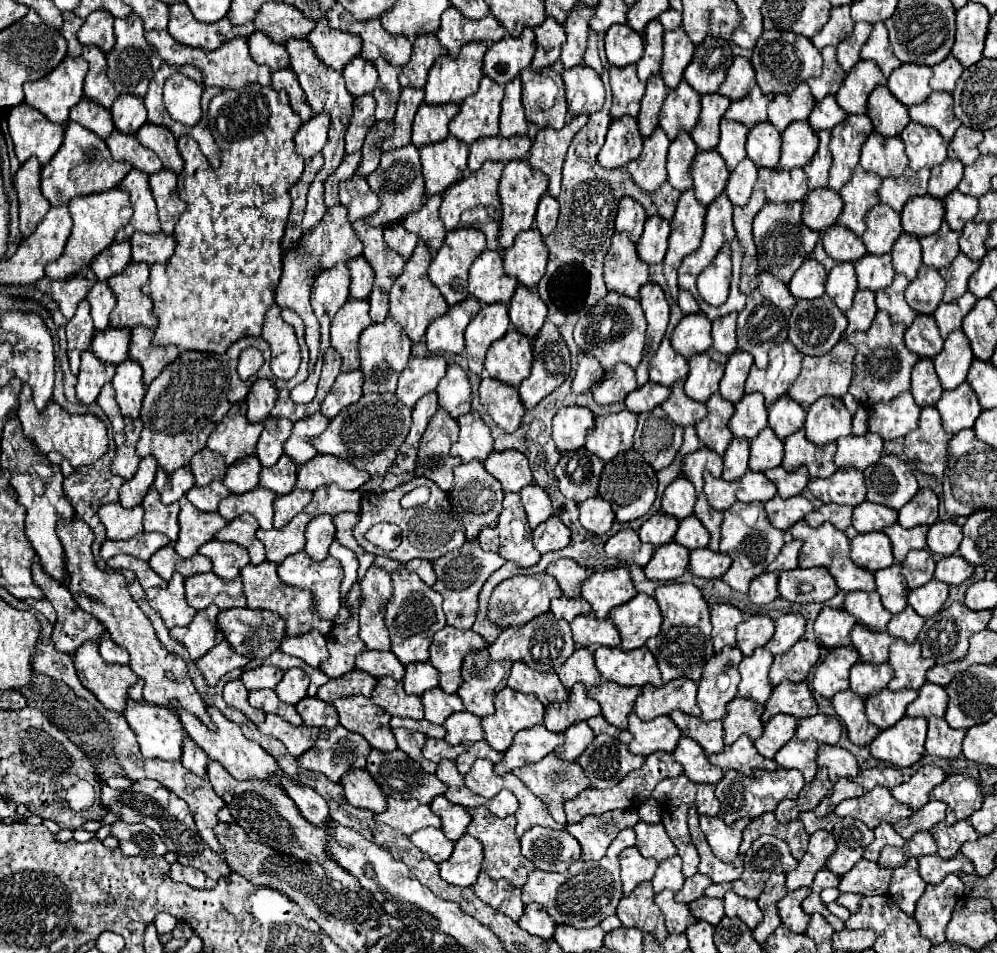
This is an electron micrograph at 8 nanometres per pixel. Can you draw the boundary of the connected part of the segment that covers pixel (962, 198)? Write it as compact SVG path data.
M953 190L945 198L945 222L953 230L963 230L967 222L971 222L977 214L977 198L961 194L959 190Z

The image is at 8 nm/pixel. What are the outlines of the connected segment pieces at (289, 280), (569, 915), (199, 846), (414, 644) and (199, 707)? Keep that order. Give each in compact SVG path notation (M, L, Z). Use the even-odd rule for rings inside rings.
M337 204L325 212L323 220L317 224L317 230L313 230L313 234L305 234L299 240L299 246L291 252L285 252L285 256L283 256L283 274L281 274L281 280L275 290L275 304L279 308L295 310L301 316L303 326L305 326L305 340L307 340L309 356L311 356L309 370L313 370L313 364L319 356L319 322L317 322L311 302L309 302L309 294L311 294L315 276L321 270L327 270L339 262L349 262L349 260L361 256L361 252L363 252L363 242L357 238L357 232L353 230L353 226L347 218L347 208Z
M625 828L617 834L617 838L607 848L607 854L599 862L583 862L577 860L573 866L569 866L567 872L555 874L555 872L541 872L533 870L527 876L525 886L521 888L521 900L523 904L537 902L541 904L547 914L553 918L555 924L569 924L573 928L595 928L601 924L603 918L615 914L617 902L623 896L621 890L621 878L619 878L619 854L623 848L635 846L635 830Z
M141 780L141 782L133 782L133 786L127 788L127 790L113 790L107 784L103 784L101 788L103 788L101 800L105 802L105 806L111 808L111 812L117 812L121 816L121 820L125 820L125 822L143 822L145 826L155 830L163 838L167 848L177 854L177 860L181 864L193 866L193 868L205 872L213 880L219 880L221 876L231 874L229 864L223 860L223 856L215 854L201 840L201 836L197 832L197 826L193 822L189 806L179 796L175 796L173 792L163 788L159 782L155 782L155 780Z
M377 556L375 564L385 566L385 570L389 570L389 574L393 578L393 588L395 588L393 598L389 600L389 606L387 606L387 614L385 614L385 624L391 634L391 652L403 664L429 660L429 646L431 646L433 634L445 626L441 594L435 592L425 582L421 582L421 578L417 574L409 572L403 562L397 562L397 560L391 560L385 556Z
M73 516L71 520L57 520L57 536L59 536L61 544L63 544L65 554L67 554L69 590L71 590L75 602L85 612L95 616L109 630L109 636L111 636L111 640L115 644L123 646L129 652L129 656L131 656L129 668L137 676L141 676L145 680L145 688L143 688L145 702L159 704L159 706L169 706L169 710L173 710L171 700L179 700L179 704L187 712L191 712L201 722L211 726L213 722L209 722L209 714L205 710L205 704L203 704L199 692L195 690L195 686L193 686L193 682L191 682L191 678L187 674L185 660L163 648L163 644L159 642L159 638L155 634L155 628L153 628L151 620L143 614L143 610L131 598L131 594L127 590L125 576L117 574L117 572L107 574L107 572L97 568L97 564L93 560L93 554L91 554L91 544L95 540L93 530L83 520Z

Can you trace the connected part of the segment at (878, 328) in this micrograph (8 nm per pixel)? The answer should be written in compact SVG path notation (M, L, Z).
M877 312L871 328L867 332L853 332L845 340L855 348L855 362L853 362L853 380L849 384L849 394L859 404L877 404L889 402L897 398L897 394L909 390L911 368L917 362L917 354L907 350L903 342L907 326L893 324L885 312Z

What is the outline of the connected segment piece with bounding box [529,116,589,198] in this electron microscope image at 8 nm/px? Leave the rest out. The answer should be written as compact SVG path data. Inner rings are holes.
M577 116L571 118L561 130L543 128L537 132L535 142L529 150L529 164L535 170L541 170L549 176L549 194L559 196L561 188L561 168L565 162L567 148L573 140L573 136L587 124L589 116Z

